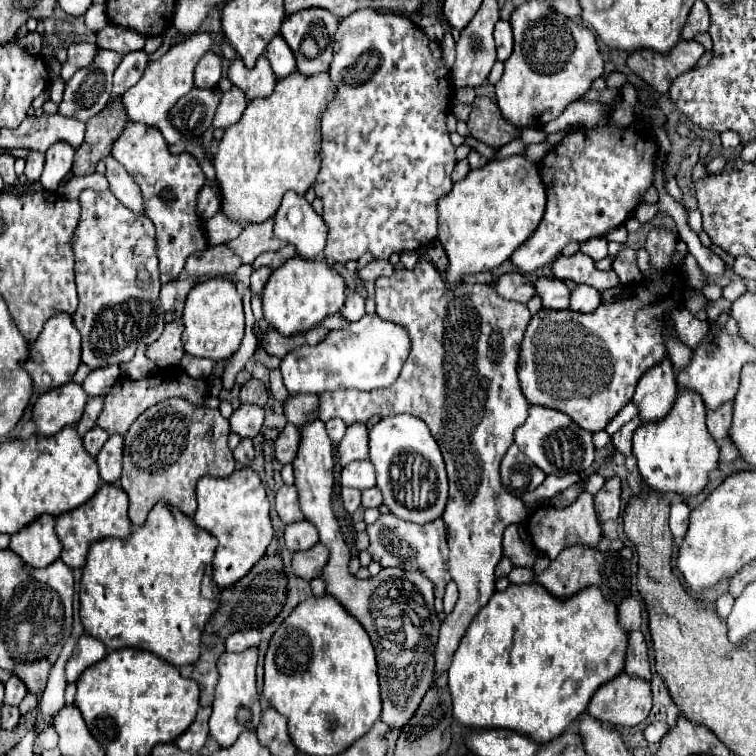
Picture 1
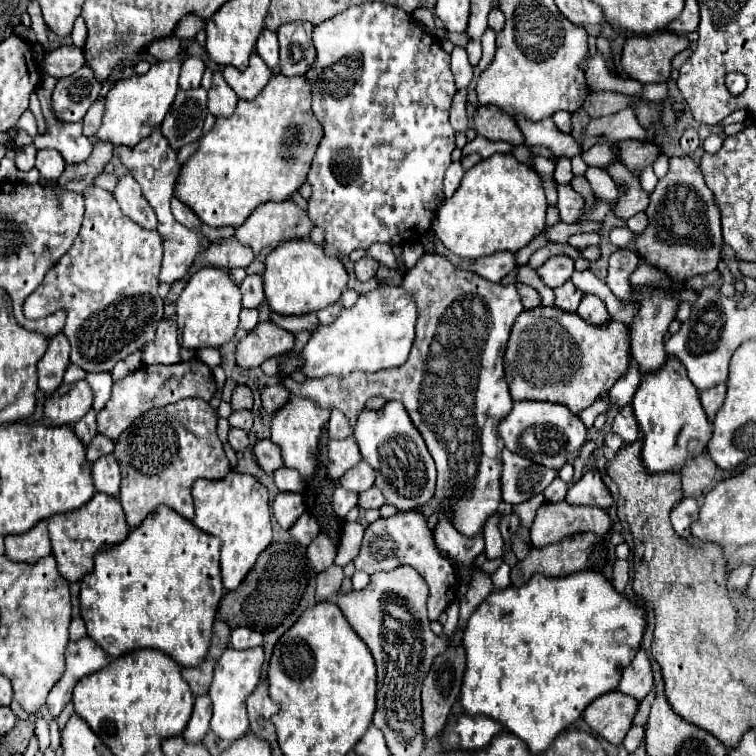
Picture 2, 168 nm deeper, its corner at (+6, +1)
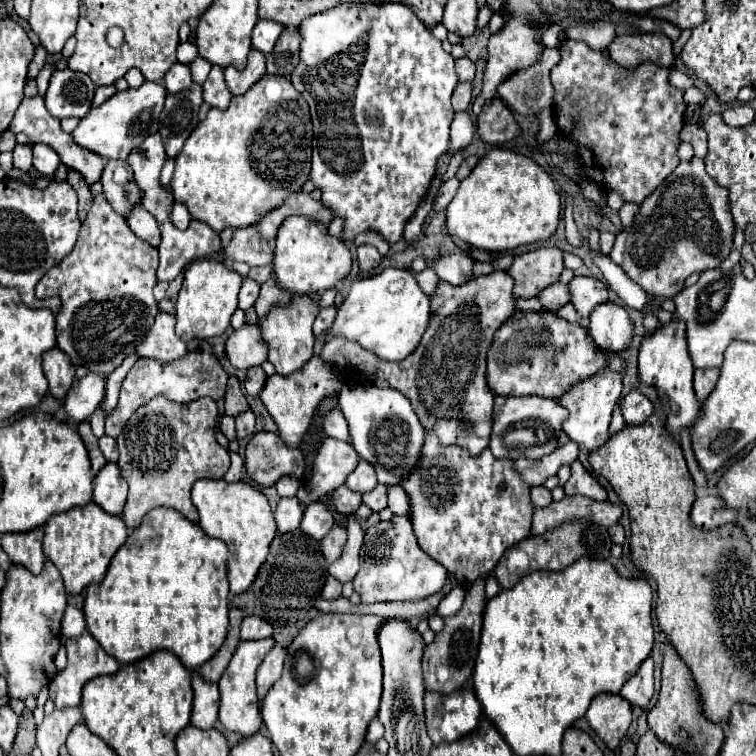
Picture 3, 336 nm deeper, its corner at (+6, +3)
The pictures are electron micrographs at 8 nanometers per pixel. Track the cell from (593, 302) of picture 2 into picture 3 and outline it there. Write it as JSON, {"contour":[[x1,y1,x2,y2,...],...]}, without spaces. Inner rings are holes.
{"contour":[[602,302,590,312,590,334,600,348,618,352,630,346,632,320,622,306]]}

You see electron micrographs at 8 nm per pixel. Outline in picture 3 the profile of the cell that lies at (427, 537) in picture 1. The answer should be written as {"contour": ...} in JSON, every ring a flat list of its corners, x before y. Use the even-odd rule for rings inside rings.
{"contour":[[392,516,390,522,378,524,378,540,376,544,386,542,386,550,382,550,384,556,370,556,374,550,366,550,360,558,360,572,354,578,354,590,360,594,362,602,390,602,390,600,402,600,402,602,416,602,430,598,438,594,448,578,448,570,430,558,416,542,412,522,408,516]]}

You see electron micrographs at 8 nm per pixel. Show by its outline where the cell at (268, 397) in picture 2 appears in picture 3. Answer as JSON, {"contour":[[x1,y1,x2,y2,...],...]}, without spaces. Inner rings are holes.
{"contour":[[256,366,256,368,250,368,250,370,248,370,248,378,246,378,246,384,244,384,246,392,248,392,250,396,258,398,258,396,260,396,260,392,264,390,266,378,268,378,268,376,264,374,264,370,262,370,260,366]]}

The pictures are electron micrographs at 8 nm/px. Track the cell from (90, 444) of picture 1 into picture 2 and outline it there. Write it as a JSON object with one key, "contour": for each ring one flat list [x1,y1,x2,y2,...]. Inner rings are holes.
{"contour":[[98,434,98,436,92,440,92,444,86,448,86,456,88,456,88,462,90,462,90,464,96,462,100,456,112,454,112,452,114,452,114,442,112,442,110,438,102,436,102,434]]}

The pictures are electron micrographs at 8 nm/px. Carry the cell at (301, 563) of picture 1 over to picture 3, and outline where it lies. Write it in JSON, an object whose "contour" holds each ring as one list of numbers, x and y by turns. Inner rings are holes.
{"contour":[[332,526,330,532,320,540,320,550,324,554,326,562,336,562,342,554,342,548,346,544,346,528]]}

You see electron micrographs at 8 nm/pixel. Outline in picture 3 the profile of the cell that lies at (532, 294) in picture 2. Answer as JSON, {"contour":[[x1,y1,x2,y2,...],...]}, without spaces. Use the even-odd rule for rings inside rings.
{"contour":[[556,282,556,284,548,286,548,288,544,288,536,298,542,302,542,306,546,310,552,310,552,312,556,312,556,308,560,308,562,304,570,302,566,284,562,284,562,282]]}

